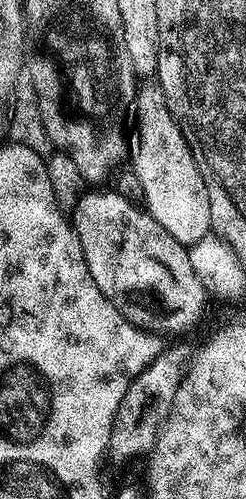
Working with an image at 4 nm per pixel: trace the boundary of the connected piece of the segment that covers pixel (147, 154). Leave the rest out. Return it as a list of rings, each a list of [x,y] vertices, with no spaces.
[[[150,84],[136,91],[135,111],[137,110],[137,147],[132,147],[131,162],[133,158],[133,174],[141,185],[141,194],[145,197],[144,209],[148,210],[150,216],[175,240],[186,244],[194,244],[203,240],[211,232],[211,200],[207,196],[207,188],[199,168],[195,164],[195,156],[171,112],[167,108],[167,100],[163,96],[161,87]]]

